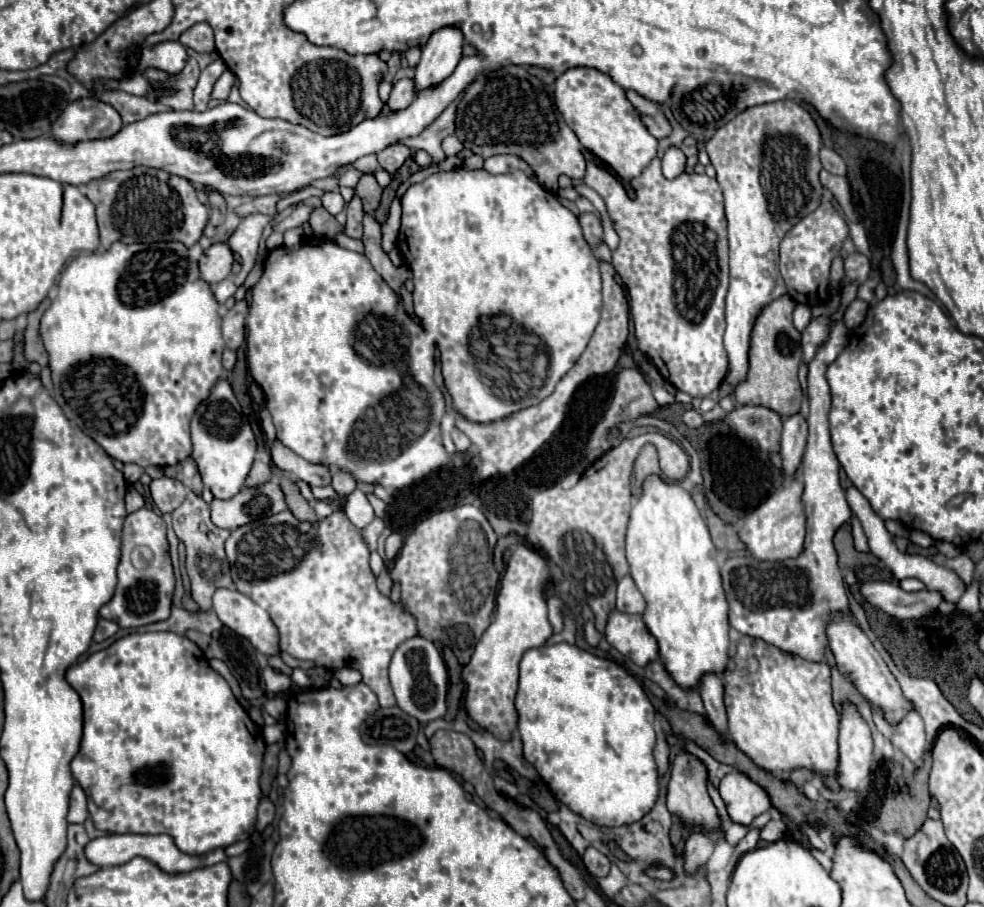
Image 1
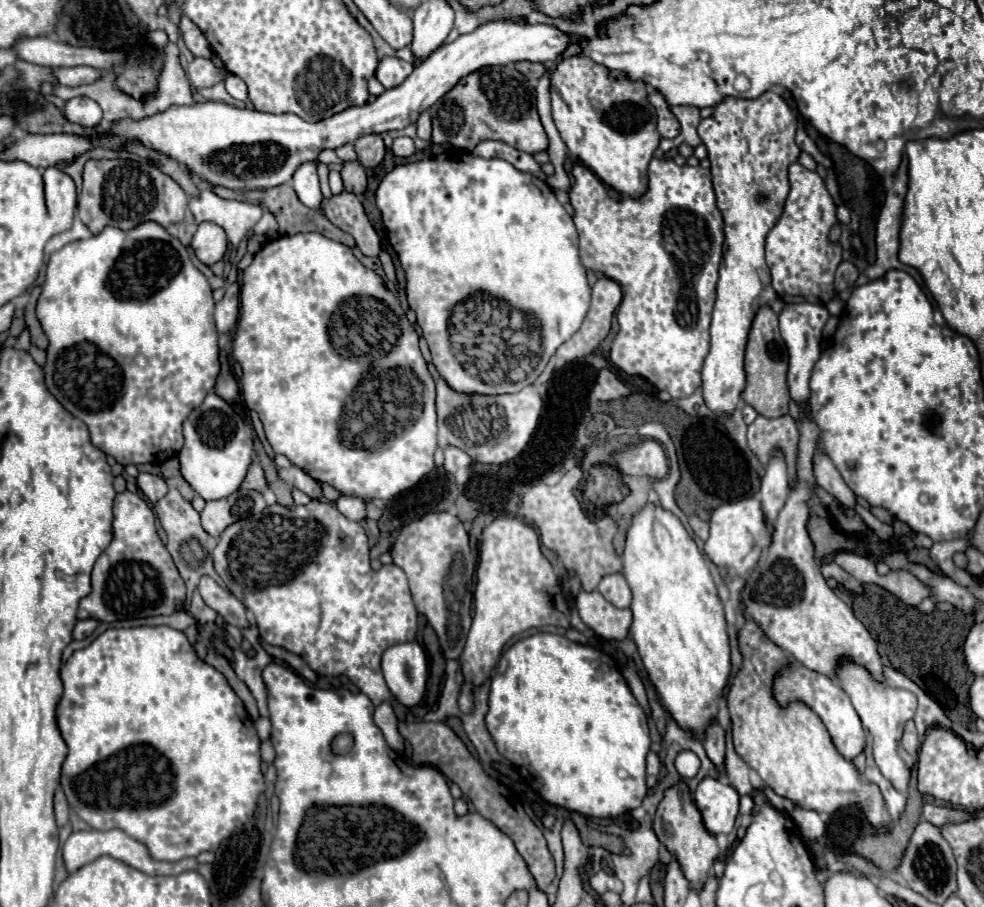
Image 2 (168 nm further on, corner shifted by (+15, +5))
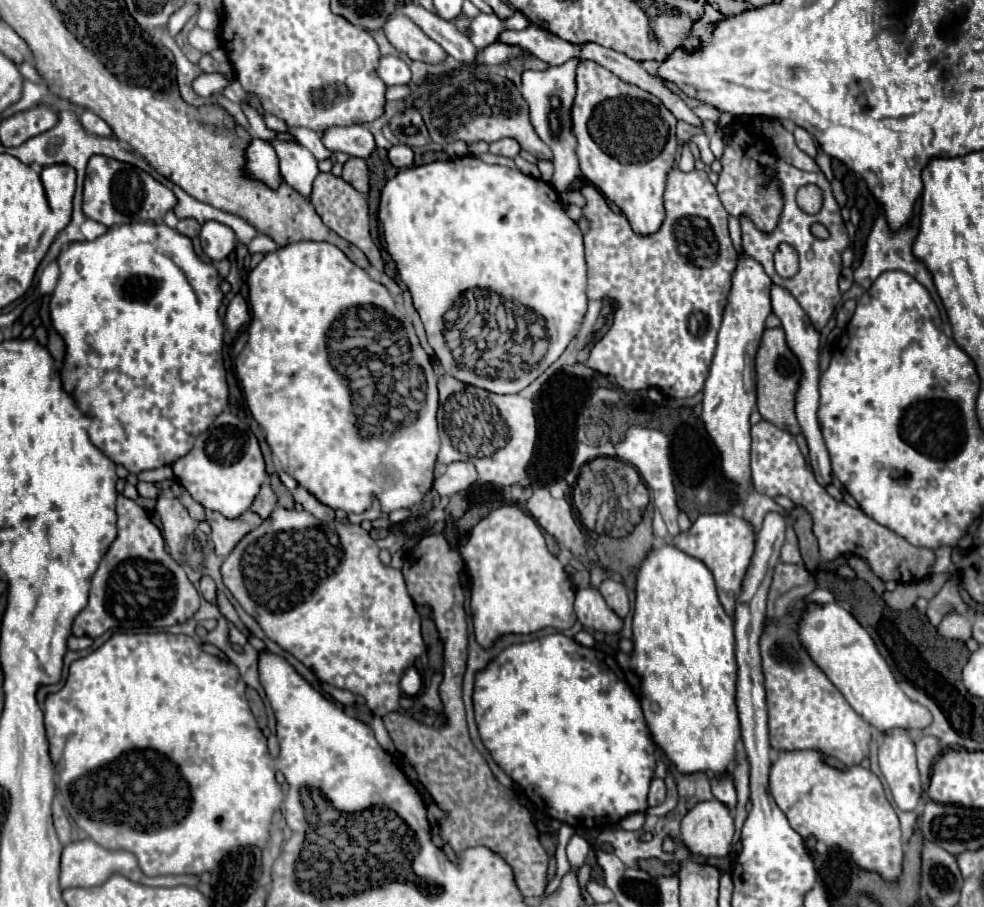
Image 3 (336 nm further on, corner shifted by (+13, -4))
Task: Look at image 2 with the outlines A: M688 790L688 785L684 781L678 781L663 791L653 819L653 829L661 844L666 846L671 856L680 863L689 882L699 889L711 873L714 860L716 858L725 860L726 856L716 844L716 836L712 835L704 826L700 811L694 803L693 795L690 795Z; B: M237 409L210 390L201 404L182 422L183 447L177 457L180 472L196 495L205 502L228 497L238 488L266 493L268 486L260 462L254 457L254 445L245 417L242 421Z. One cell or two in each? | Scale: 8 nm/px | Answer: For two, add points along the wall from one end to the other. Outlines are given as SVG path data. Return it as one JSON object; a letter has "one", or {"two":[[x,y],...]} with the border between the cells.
{"A":"one","B":{"two":[[254,457],[241,480],[241,487]]}}

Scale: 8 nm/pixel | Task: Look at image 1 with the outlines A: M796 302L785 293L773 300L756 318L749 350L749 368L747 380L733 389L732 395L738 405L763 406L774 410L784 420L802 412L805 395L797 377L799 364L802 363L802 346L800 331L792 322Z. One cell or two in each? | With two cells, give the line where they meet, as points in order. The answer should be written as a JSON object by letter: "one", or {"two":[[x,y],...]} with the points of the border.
{"A":"one"}

